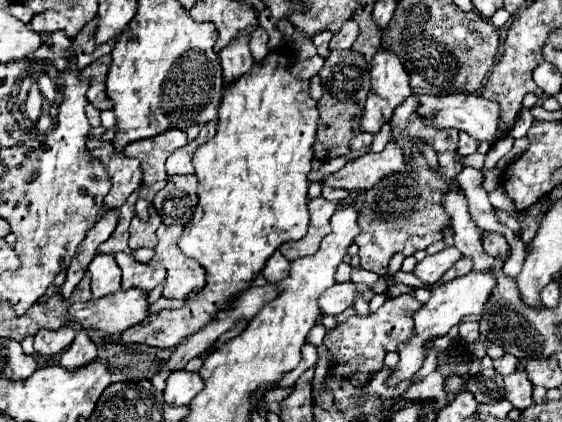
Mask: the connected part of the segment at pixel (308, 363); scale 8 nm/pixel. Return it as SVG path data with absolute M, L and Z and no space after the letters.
M306 342L304 344L304 348L302 348L302 360L300 360L300 364L292 370L292 372L288 372L288 376L284 378L284 382L280 382L278 386L282 388L282 386L292 386L308 368L312 368L312 366L316 366L316 362L318 362L318 352L316 352L316 346L314 344L310 344L310 342Z

